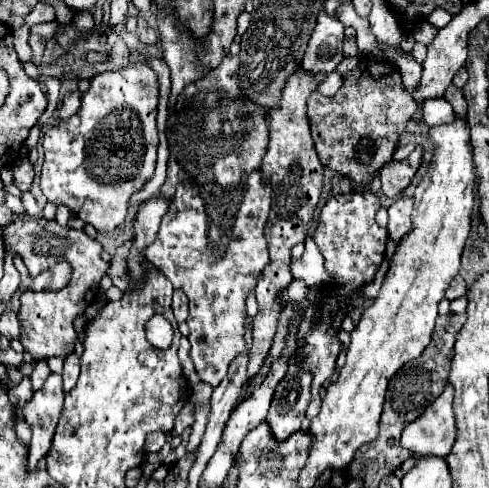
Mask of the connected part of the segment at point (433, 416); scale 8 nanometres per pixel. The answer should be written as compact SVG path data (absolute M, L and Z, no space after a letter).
M445 386L441 396L413 422L409 422L401 434L401 446L415 456L439 456L445 458L455 442L457 426L453 414L453 390Z

